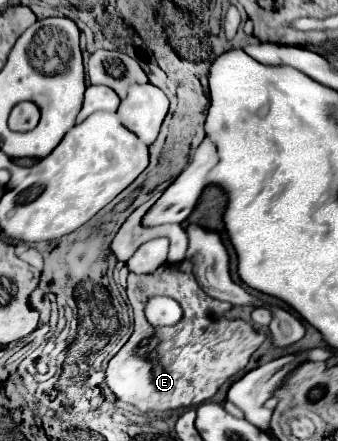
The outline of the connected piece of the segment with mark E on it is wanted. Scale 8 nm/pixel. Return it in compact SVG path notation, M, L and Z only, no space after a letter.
M184 262L184 268L180 264L164 264L150 276L128 274L126 294L134 308L134 318L142 316L148 296L154 294L172 296L184 310L184 318L172 328L134 324L132 336L106 366L106 384L112 394L140 412L188 408L212 398L228 378L244 370L252 352L266 338L244 320L228 320L224 314L232 304L210 298L196 284L188 262Z

